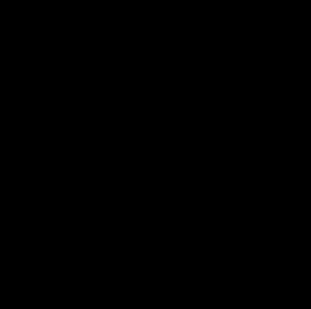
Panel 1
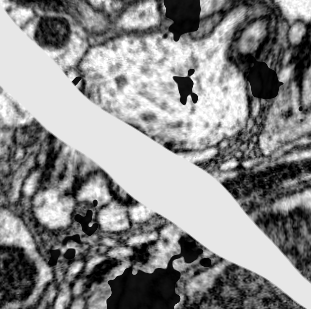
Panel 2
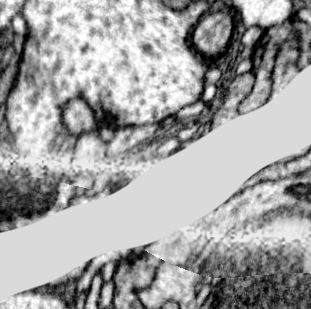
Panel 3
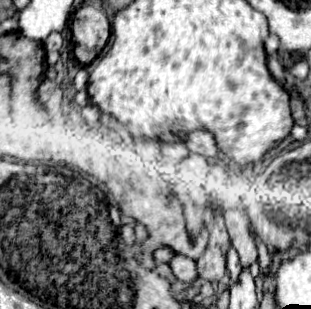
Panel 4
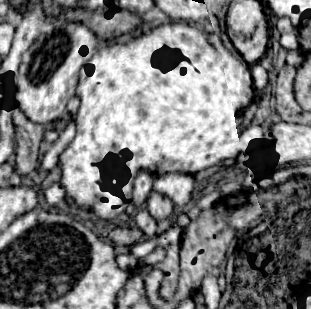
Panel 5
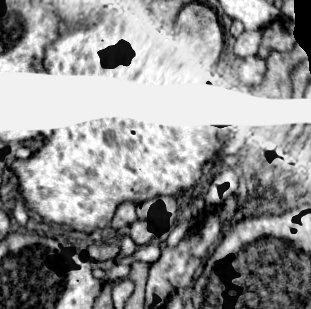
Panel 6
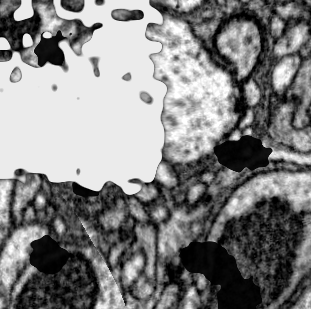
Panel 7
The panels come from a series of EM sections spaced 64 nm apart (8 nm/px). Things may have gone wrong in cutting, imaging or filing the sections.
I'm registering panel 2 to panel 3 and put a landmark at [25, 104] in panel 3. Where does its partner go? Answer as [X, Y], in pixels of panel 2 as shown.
[47, 188]

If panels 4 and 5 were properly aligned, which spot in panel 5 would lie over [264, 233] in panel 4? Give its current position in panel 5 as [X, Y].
[74, 296]

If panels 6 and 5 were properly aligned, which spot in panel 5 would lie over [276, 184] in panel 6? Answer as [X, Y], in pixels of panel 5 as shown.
[307, 139]

